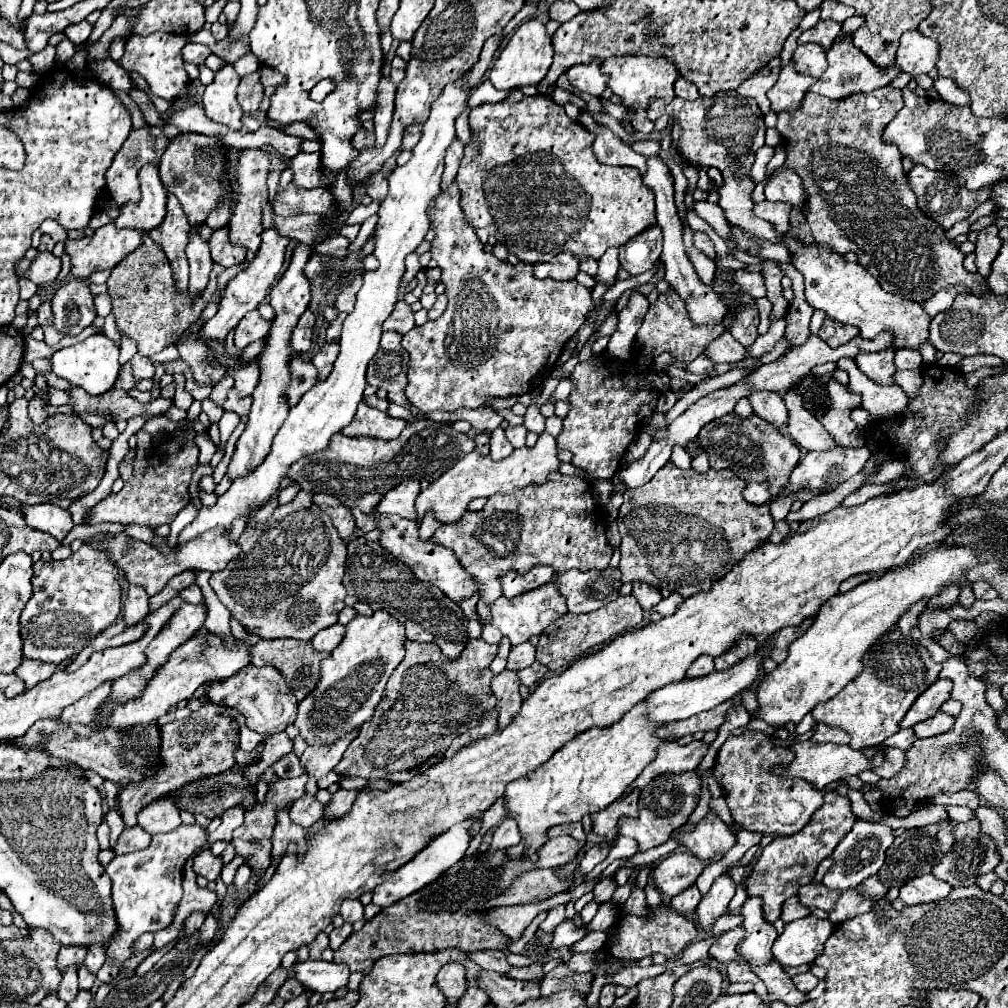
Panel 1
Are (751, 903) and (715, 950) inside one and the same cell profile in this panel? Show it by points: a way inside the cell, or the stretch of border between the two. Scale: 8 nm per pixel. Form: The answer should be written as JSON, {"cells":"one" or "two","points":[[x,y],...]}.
{"cells":"two","points":[[742,925],[745,928],[745,936],[738,944],[737,951],[739,957],[742,957],[746,964]]}

